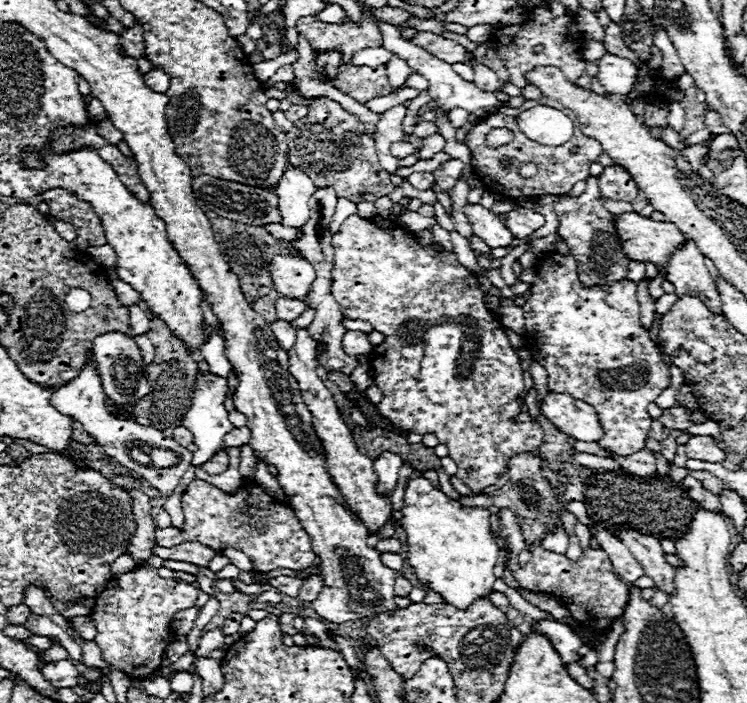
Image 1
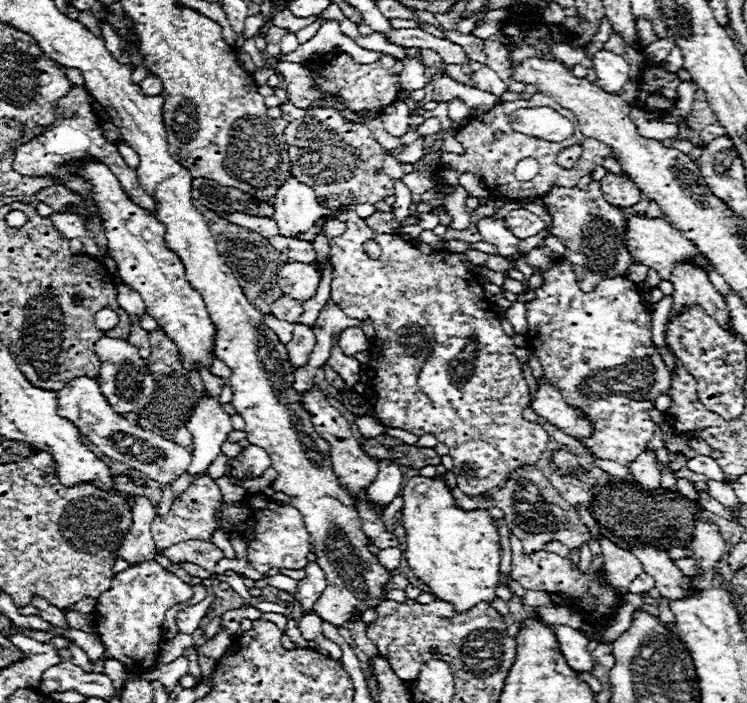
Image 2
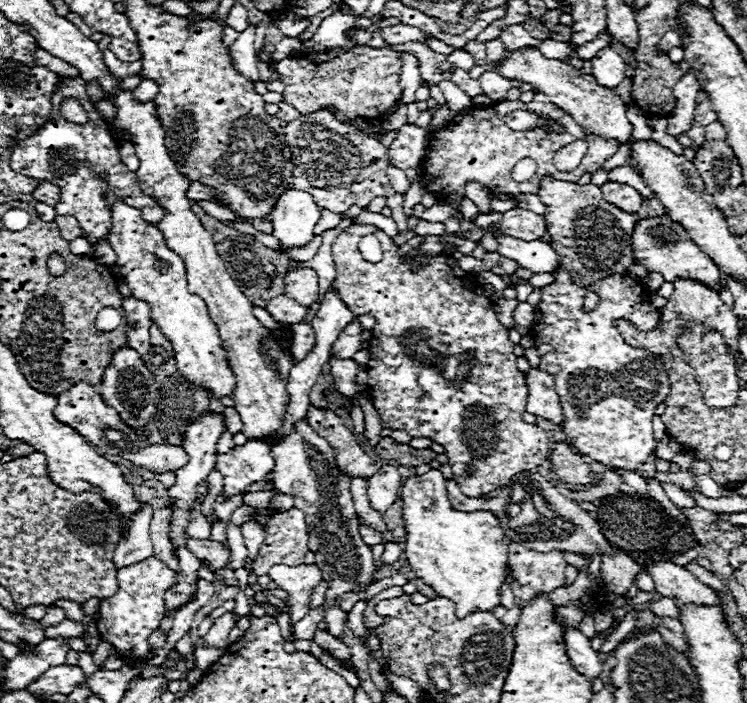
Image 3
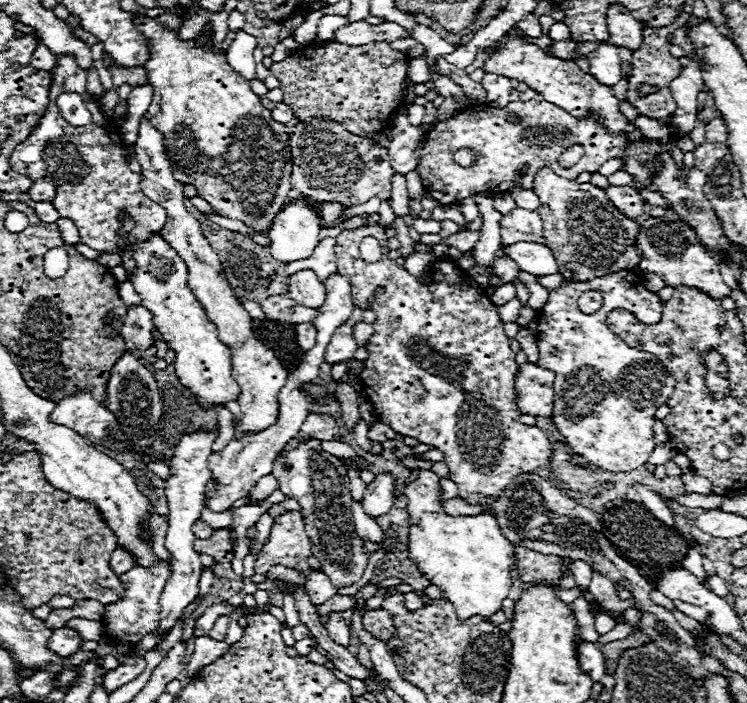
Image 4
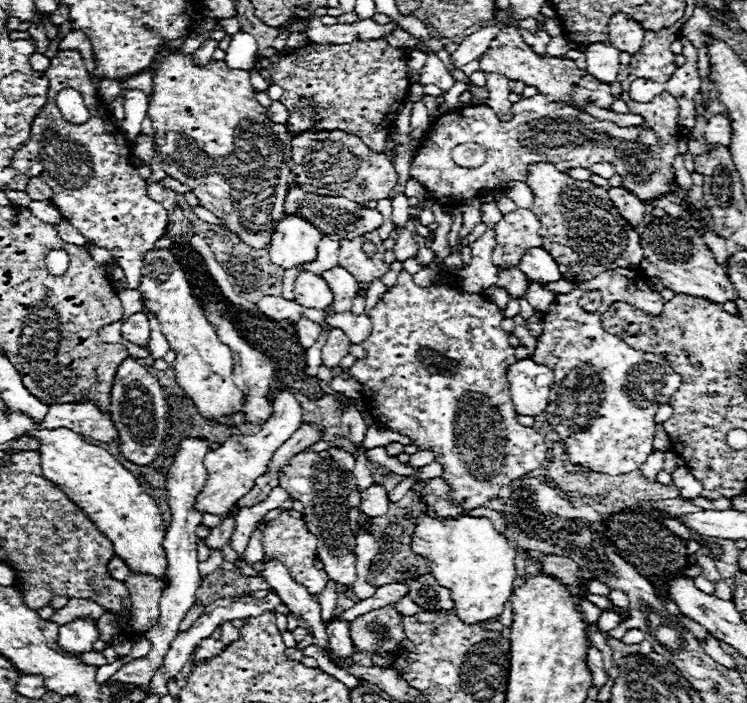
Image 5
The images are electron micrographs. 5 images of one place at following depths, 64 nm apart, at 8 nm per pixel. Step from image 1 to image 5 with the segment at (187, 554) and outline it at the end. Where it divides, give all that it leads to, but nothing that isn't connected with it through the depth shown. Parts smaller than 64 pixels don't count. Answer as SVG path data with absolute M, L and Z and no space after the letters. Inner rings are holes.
M234 512L230 518L224 518L218 526L210 528L210 534L208 534L208 538L206 538L206 544L208 544L210 548L222 550L224 560L226 560L226 562L232 562L232 564L238 562L238 552L234 552L232 546L230 546L230 536L232 536L232 532L234 532L234 516L236 516L236 512Z

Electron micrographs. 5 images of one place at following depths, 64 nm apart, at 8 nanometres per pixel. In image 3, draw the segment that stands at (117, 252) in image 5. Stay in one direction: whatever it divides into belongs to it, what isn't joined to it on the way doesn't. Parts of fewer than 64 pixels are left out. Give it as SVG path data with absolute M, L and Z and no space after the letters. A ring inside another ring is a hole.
M60 76L58 90L52 94L52 116L46 124L42 124L40 132L34 132L28 140L22 140L12 148L10 168L24 176L32 176L36 180L46 180L60 186L60 200L56 202L56 212L60 216L74 216L84 232L84 238L96 246L100 240L108 242L108 234L112 228L112 204L116 200L124 200L124 204L132 204L140 208L140 216L150 224L160 224L164 218L164 210L158 202L146 196L138 186L136 172L130 172L126 164L120 160L118 140L112 134L112 124L106 122L90 102L86 94L86 80ZM66 96L74 96L80 100L84 110L88 112L86 124L66 122L60 112L60 102Z

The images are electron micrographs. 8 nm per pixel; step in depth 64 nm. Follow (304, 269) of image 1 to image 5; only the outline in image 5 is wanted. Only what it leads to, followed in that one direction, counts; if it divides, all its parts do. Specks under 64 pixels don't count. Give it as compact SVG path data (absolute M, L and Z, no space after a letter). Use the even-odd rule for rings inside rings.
M304 270L296 278L294 298L304 308L324 310L324 308L328 308L328 304L332 304L334 294L332 294L332 290L328 288L328 284L324 282L322 276Z

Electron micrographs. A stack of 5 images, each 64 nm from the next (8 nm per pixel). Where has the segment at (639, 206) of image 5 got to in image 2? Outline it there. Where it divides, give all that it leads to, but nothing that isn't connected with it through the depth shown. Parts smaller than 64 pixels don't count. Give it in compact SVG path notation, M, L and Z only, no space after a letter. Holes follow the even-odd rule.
M608 174L602 180L602 192L608 204L616 204L620 208L632 208L640 200L640 190L632 182L614 174Z

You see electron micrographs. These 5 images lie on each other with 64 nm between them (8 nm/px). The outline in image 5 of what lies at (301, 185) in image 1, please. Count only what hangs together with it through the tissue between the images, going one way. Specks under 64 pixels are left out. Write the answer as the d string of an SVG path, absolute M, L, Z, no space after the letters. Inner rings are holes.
M284 216L272 234L270 260L284 270L300 268L316 260L320 240L322 234L310 222L298 216Z

